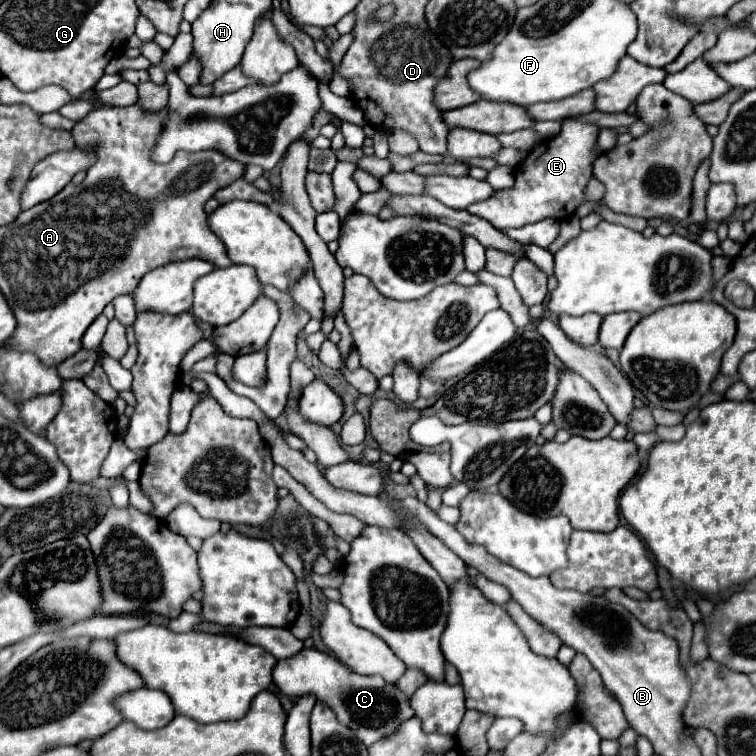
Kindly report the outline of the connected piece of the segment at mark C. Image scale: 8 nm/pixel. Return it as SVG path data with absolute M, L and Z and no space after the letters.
M303 649L299 655L279 661L273 669L273 681L287 697L297 699L303 695L313 695L317 701L331 707L337 719L347 725L365 743L365 747L371 747L383 737L389 737L403 721L415 715L415 711L411 711L409 697L395 683L387 683L383 677L363 677L347 669L347 665L343 665L333 655L317 649Z

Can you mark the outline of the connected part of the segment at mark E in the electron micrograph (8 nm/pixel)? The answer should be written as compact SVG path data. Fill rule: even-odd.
M563 121L559 135L543 141L535 147L535 153L521 161L515 173L515 185L511 189L495 191L489 199L467 207L469 213L487 219L497 229L523 227L547 217L563 221L575 215L577 207L585 201L585 187L591 177L593 155L591 147L599 137L599 127L581 121Z

